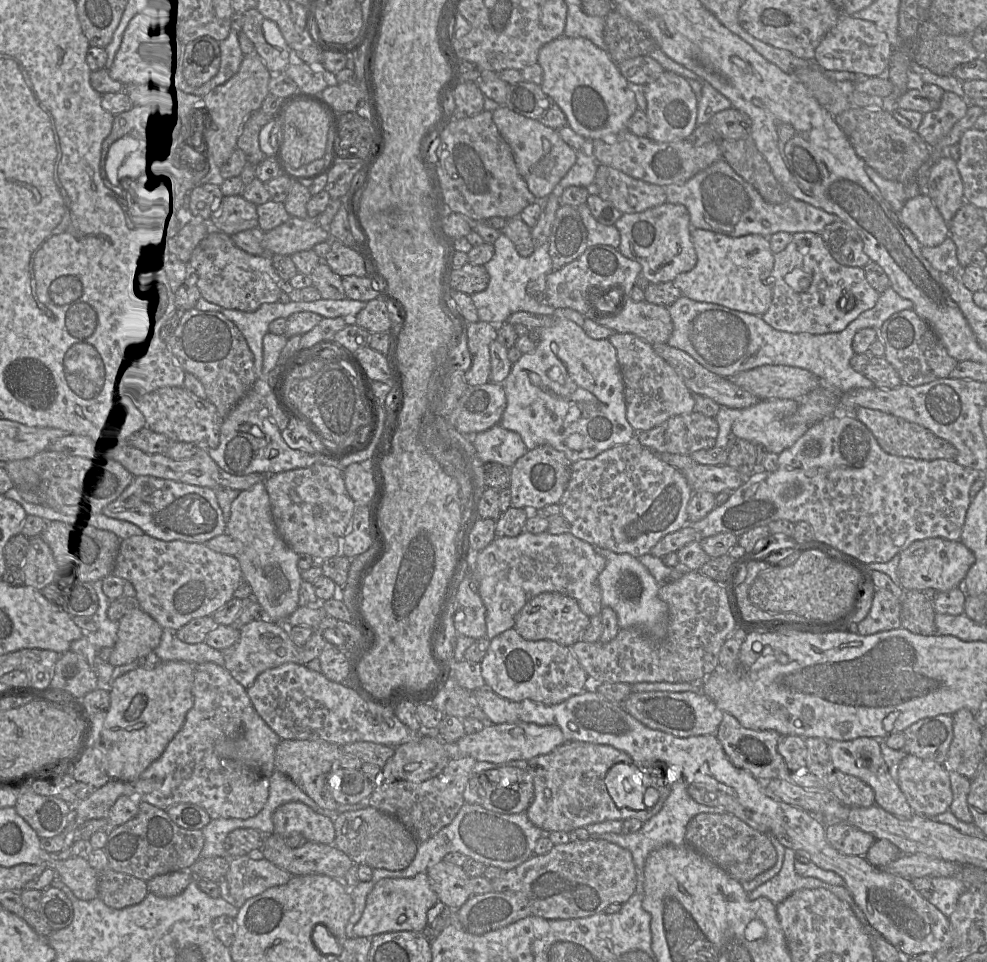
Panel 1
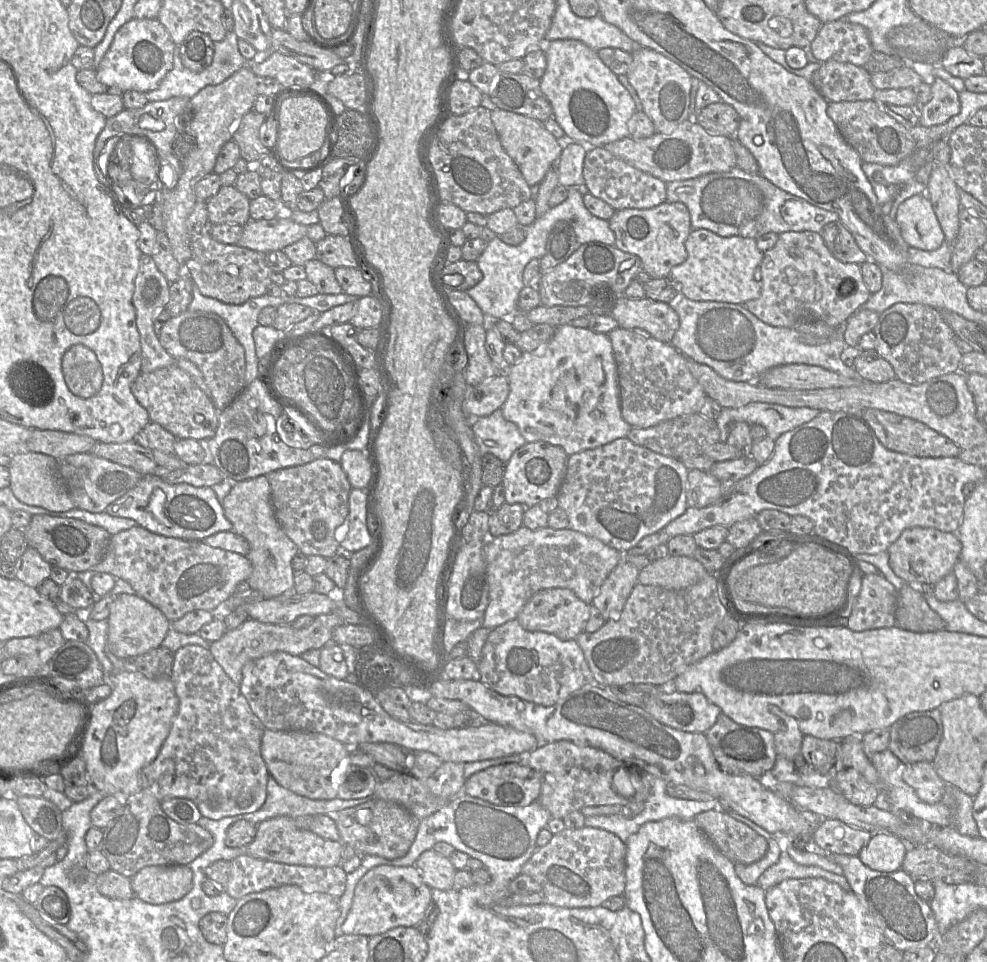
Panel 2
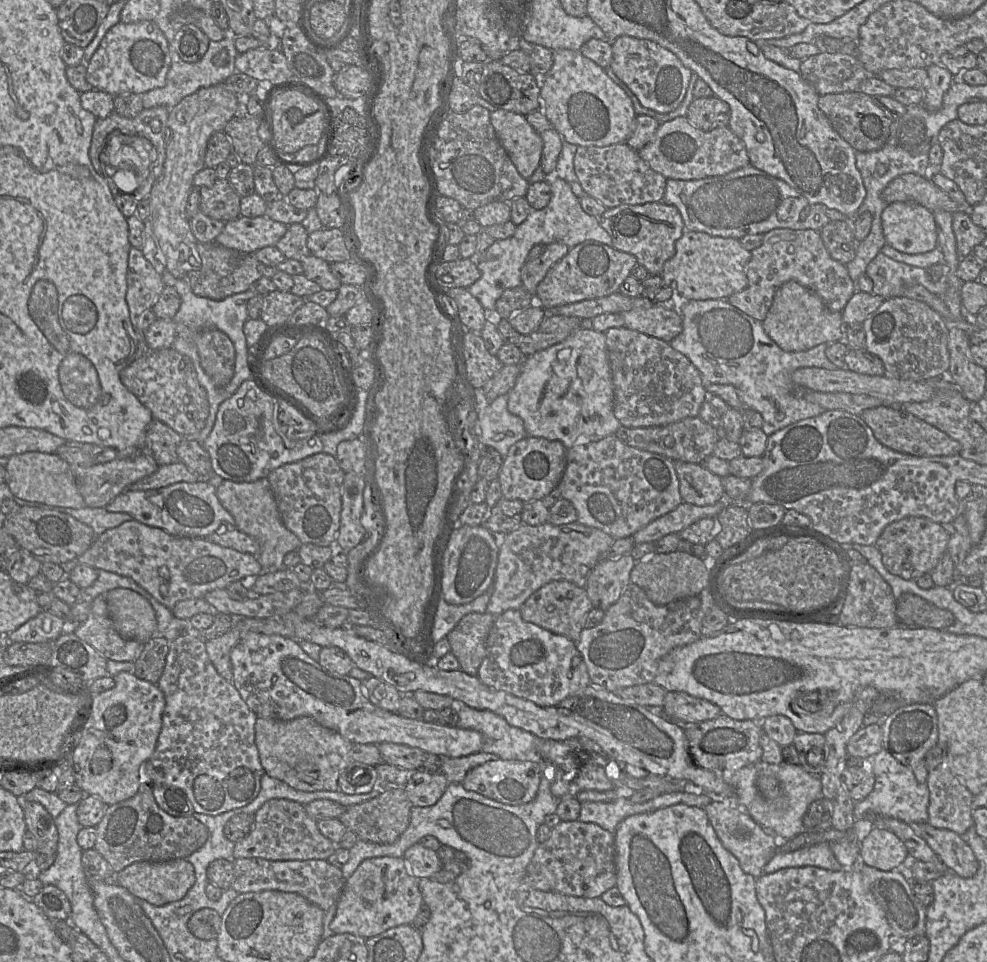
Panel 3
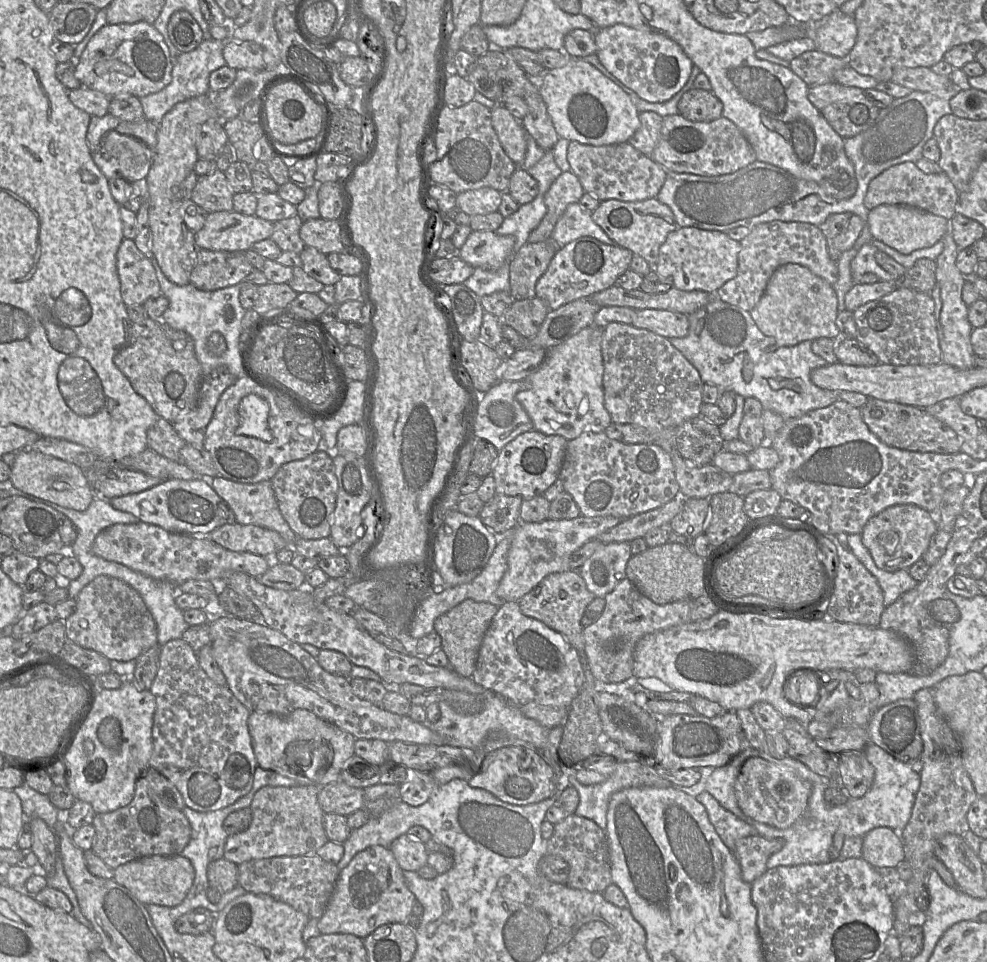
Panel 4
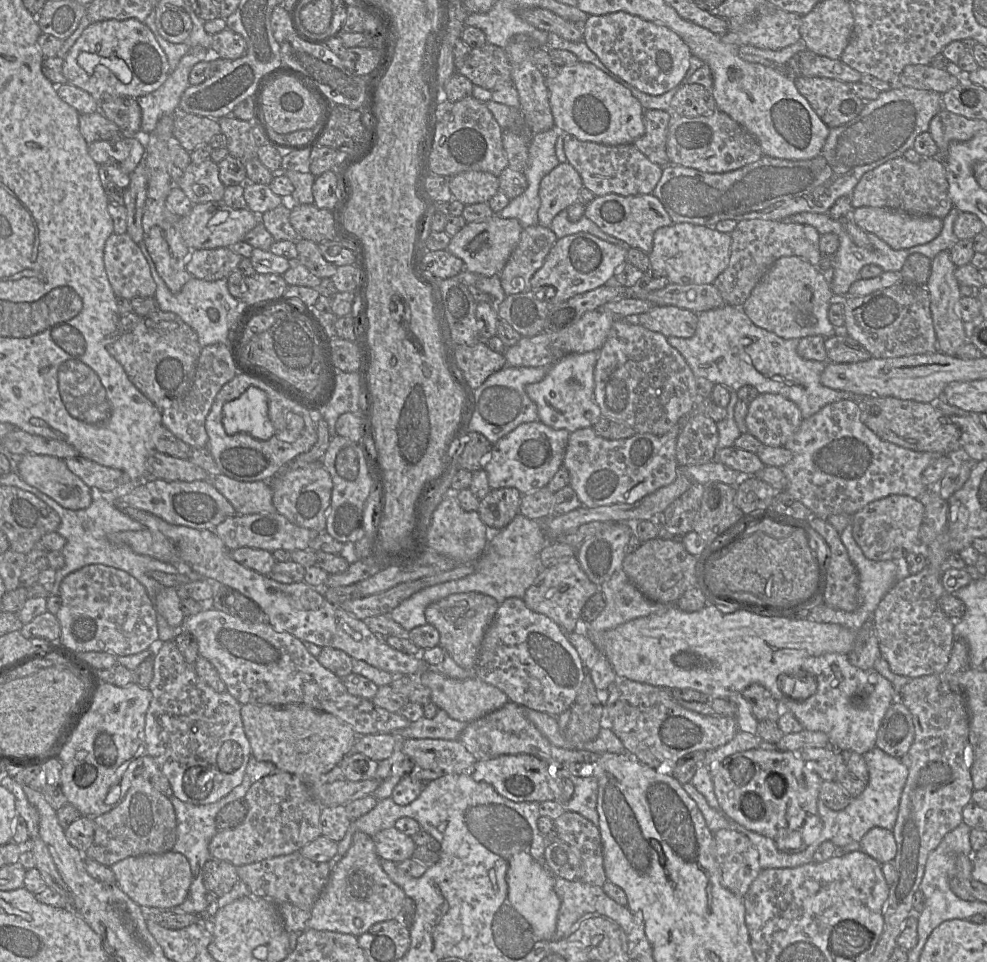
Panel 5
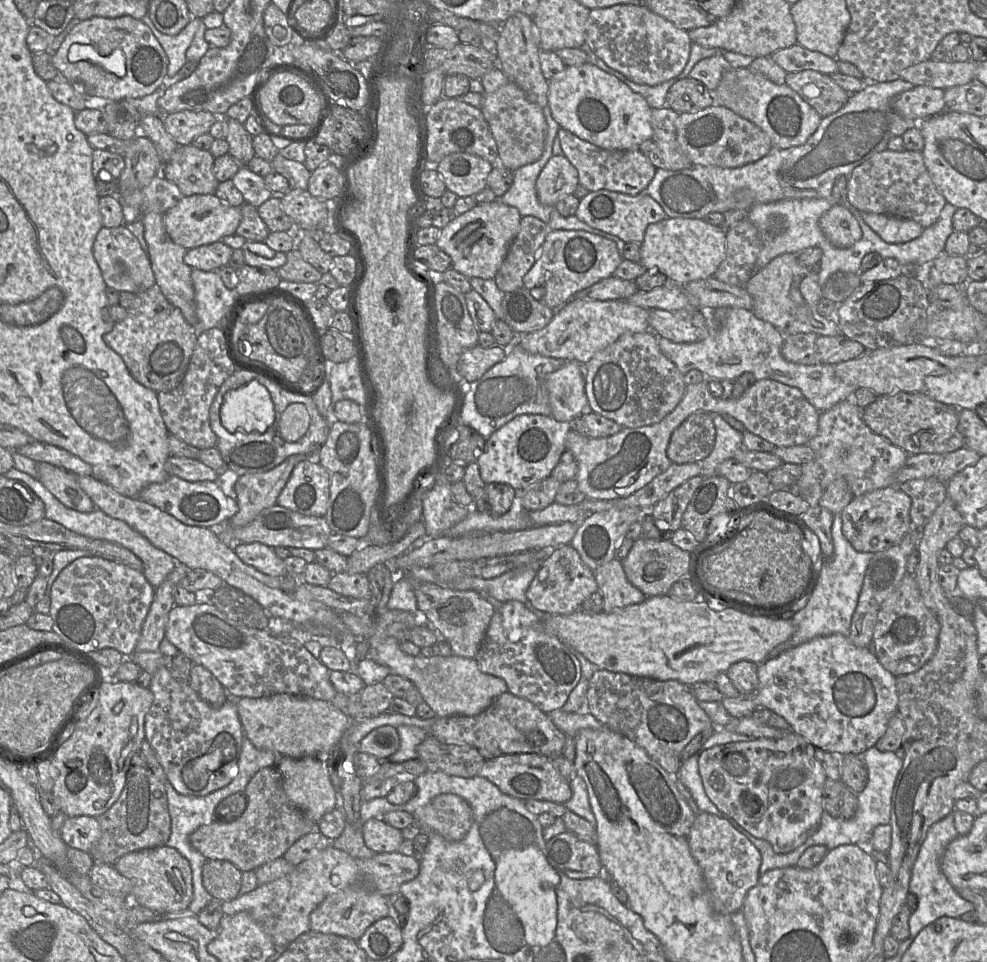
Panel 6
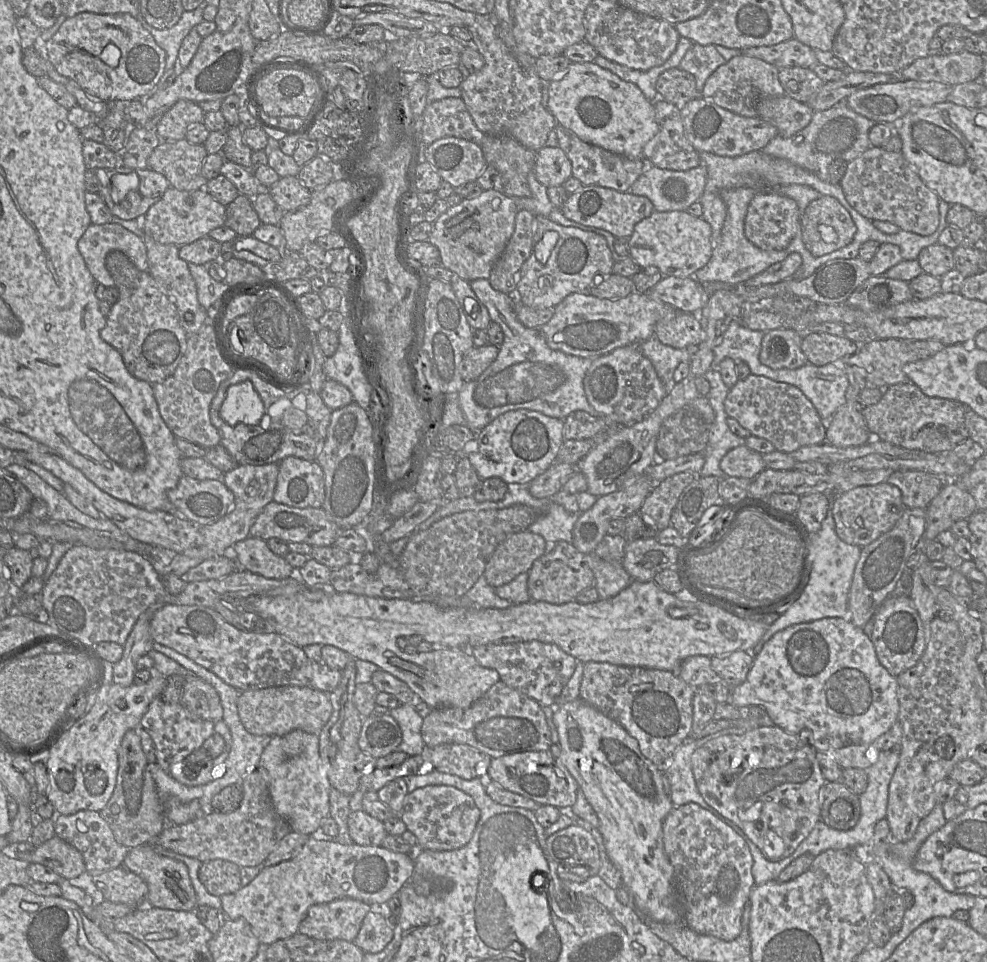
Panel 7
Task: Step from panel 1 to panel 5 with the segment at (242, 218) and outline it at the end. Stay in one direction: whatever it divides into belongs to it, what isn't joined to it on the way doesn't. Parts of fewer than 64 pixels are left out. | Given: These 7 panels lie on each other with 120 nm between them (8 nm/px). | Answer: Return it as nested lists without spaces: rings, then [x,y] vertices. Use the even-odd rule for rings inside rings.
[[[212,159],[190,163],[175,184],[193,204],[222,201],[226,186],[219,177],[219,167]]]

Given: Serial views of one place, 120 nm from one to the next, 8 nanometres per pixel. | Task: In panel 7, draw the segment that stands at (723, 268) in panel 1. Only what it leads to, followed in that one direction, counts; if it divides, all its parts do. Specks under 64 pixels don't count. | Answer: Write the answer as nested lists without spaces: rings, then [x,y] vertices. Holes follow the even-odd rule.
[[[654,211],[634,227],[629,237],[629,257],[640,268],[656,266],[663,276],[694,277],[712,256],[714,241],[712,228],[703,217],[684,211]]]

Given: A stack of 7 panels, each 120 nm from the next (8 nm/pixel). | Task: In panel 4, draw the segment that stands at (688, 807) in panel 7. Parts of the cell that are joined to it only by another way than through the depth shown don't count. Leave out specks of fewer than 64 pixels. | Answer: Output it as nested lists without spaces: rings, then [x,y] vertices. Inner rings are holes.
[[[757,835],[737,840],[732,853],[739,863],[743,880],[751,885],[767,871],[768,858],[782,847],[781,839],[765,839]]]

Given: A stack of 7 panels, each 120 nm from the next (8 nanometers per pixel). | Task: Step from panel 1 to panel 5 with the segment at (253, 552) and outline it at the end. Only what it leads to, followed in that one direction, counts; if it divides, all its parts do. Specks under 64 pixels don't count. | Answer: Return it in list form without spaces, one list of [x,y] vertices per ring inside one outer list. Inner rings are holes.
[[[224,474],[211,476],[214,487],[232,504],[236,515],[275,513],[273,491],[267,481],[245,482]]]

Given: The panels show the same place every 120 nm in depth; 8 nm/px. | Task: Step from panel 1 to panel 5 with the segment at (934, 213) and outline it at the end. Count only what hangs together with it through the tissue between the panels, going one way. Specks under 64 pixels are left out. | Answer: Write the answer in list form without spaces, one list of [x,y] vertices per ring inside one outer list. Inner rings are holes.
[[[879,207],[853,209],[851,219],[865,232],[871,232],[894,250],[926,244],[941,232],[943,220],[931,216],[911,216],[902,211]]]

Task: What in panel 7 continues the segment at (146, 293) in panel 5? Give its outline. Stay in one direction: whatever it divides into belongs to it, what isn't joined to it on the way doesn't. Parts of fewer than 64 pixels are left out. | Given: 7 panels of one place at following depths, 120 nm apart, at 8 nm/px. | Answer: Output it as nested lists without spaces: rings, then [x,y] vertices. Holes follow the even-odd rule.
[[[91,223],[78,241],[78,250],[94,280],[105,287],[115,287],[106,268],[106,256],[111,251],[124,253],[139,270],[149,272],[143,239],[118,223]]]

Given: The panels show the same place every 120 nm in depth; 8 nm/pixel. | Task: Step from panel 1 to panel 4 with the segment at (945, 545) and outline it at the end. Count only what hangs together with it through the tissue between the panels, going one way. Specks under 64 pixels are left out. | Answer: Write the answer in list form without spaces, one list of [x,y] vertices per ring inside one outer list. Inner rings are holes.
[[[914,504],[890,506],[871,517],[861,532],[861,540],[875,564],[882,570],[908,570],[923,558],[932,536],[939,529],[936,515]]]

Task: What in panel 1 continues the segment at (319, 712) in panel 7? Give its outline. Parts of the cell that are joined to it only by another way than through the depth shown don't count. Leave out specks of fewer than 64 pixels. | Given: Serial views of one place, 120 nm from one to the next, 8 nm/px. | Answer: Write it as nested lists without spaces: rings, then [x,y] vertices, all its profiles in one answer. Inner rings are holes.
[[[281,739],[275,750],[275,770],[288,776],[321,808],[334,810],[339,805],[328,788],[329,775],[339,767],[341,747],[324,740]]]

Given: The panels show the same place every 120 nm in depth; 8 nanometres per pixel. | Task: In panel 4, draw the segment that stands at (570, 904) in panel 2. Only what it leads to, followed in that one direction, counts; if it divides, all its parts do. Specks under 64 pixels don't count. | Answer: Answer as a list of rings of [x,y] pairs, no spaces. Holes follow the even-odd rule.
[[[570,814],[555,824],[553,834],[547,840],[546,854],[567,862],[569,876],[566,884],[571,888],[602,893],[612,884],[607,834],[591,819]]]

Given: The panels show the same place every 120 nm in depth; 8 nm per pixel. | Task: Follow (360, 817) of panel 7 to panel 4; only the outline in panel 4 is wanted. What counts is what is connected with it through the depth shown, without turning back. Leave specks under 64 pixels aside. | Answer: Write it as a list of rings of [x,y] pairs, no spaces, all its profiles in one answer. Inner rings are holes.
[[[403,834],[393,840],[389,849],[403,871],[417,872],[427,865],[428,851],[424,843]]]

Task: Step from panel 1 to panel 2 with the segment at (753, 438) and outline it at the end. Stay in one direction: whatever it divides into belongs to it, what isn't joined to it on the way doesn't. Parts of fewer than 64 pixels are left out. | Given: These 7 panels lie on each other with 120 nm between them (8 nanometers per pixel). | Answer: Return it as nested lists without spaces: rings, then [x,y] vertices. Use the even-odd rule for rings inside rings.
[[[754,402],[740,408],[722,408],[715,421],[720,431],[720,442],[726,443],[728,425],[737,421],[764,426],[767,436],[775,441],[782,434],[809,422],[820,412],[818,409],[809,407],[788,407]]]

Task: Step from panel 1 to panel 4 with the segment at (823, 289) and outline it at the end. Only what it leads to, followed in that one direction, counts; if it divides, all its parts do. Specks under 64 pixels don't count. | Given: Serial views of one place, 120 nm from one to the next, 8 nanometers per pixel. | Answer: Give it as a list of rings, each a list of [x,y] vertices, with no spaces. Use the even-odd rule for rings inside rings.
[[[771,221],[754,226],[740,241],[737,275],[723,284],[715,297],[749,312],[760,301],[775,270],[789,263],[807,267],[832,286],[838,279],[837,262],[829,256],[827,239],[821,227],[806,222]]]

